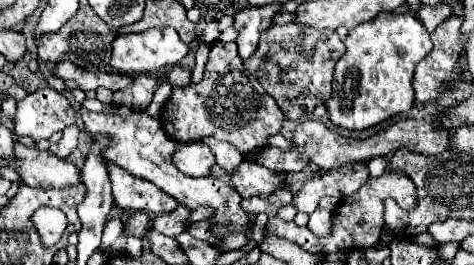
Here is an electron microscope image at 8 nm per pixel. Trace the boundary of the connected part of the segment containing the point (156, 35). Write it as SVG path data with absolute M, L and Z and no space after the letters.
M172 27L164 29L148 29L142 33L128 33L128 35L118 35L112 43L112 59L110 65L118 69L120 73L126 71L142 71L142 73L158 73L160 69L168 65L180 63L190 49L180 41L178 33Z

